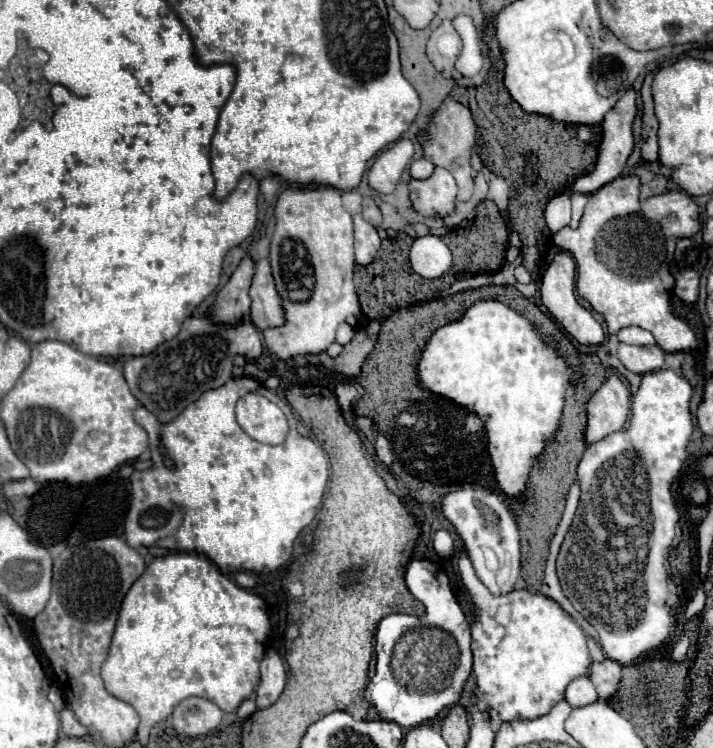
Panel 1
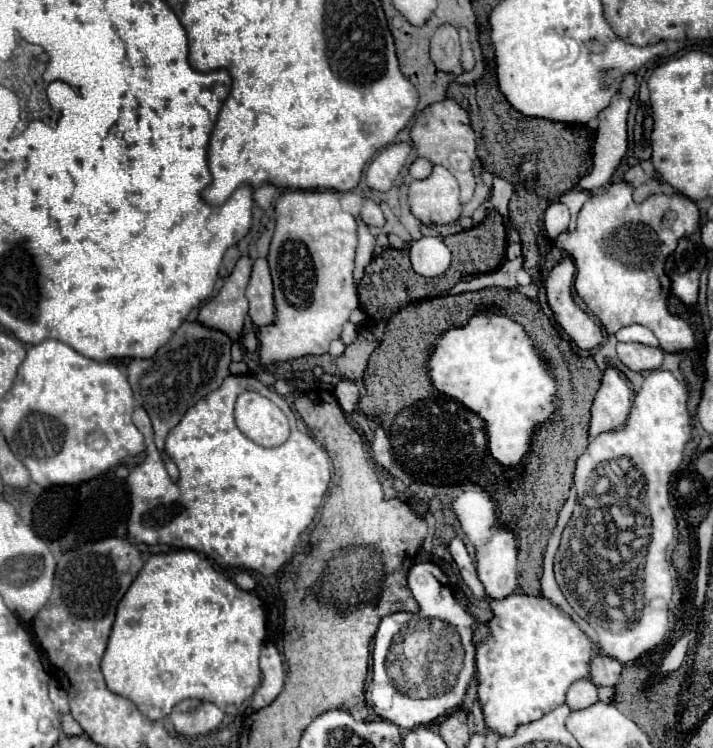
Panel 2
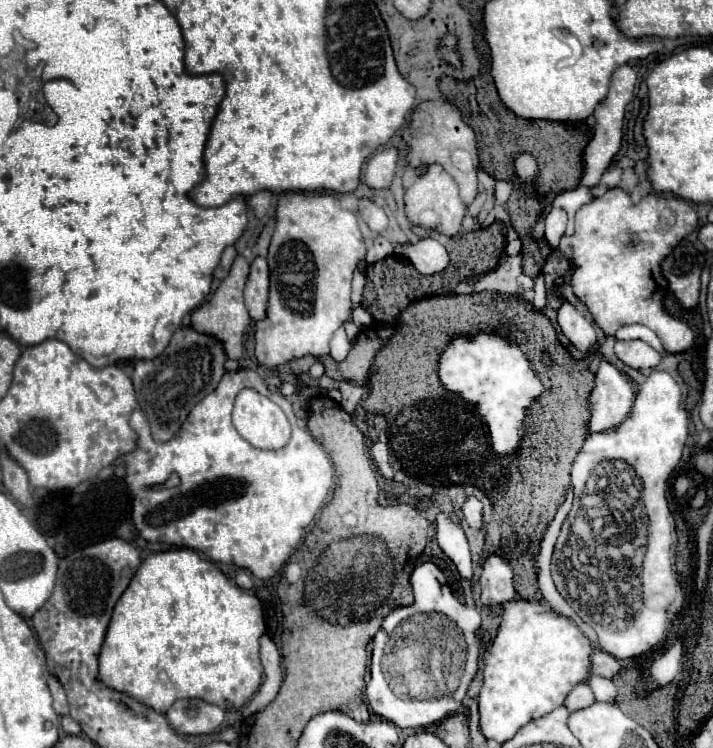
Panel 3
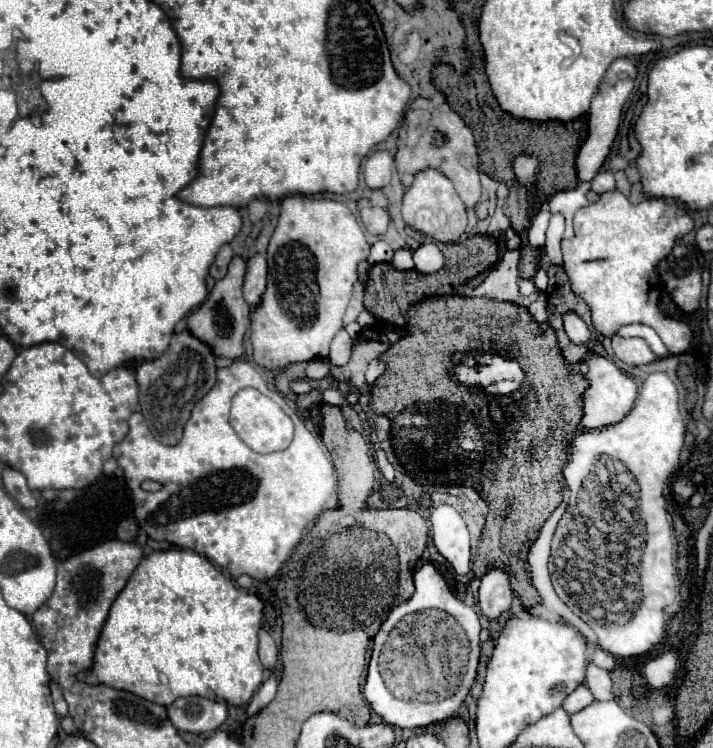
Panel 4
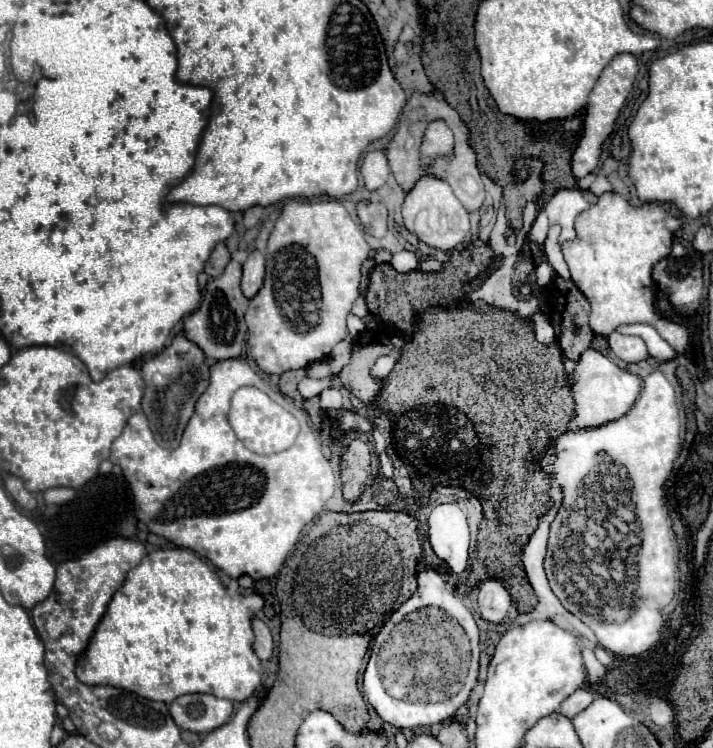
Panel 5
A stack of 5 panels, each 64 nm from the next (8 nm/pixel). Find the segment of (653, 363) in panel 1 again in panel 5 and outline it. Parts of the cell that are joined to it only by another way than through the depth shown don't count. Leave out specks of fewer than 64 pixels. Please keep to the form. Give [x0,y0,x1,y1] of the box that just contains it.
[608,332,648,362]

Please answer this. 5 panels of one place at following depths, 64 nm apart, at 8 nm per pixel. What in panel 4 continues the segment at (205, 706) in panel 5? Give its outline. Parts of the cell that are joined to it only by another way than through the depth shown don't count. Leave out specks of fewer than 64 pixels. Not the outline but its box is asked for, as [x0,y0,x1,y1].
[168,696,228,732]

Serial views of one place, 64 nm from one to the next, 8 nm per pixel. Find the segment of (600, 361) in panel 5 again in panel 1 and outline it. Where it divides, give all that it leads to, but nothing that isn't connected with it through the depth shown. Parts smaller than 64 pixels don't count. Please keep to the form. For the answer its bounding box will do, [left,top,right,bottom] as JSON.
[586,374,630,442]

